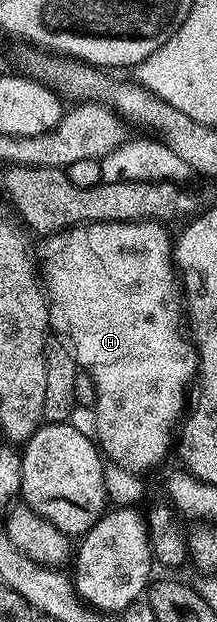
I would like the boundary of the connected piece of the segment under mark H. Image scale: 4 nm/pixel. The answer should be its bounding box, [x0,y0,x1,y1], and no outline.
[44,221,198,475]

